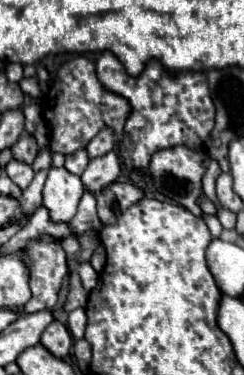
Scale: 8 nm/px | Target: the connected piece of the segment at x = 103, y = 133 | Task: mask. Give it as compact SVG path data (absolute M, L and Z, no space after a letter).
M102 128L92 140L90 144L86 146L88 150L88 156L90 158L98 158L98 156L104 156L106 152L110 152L114 148L114 142L116 142L116 136L110 128Z

